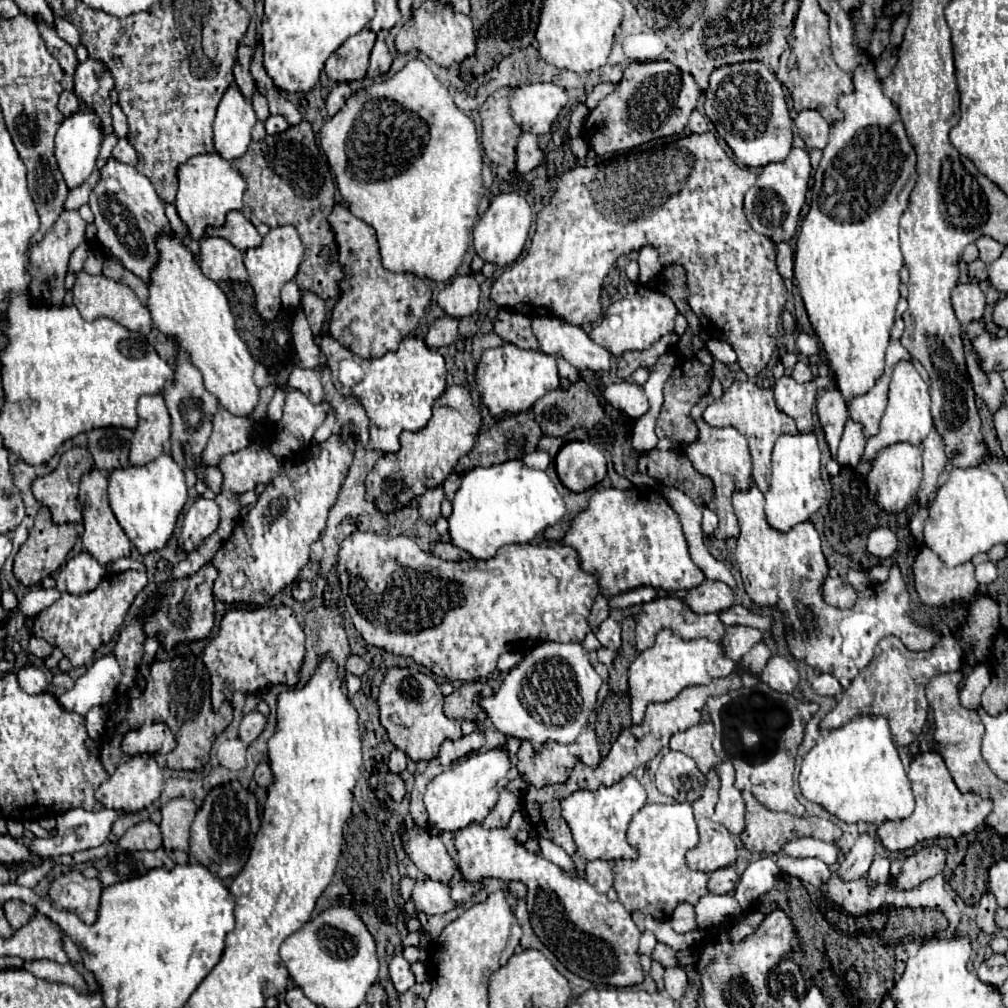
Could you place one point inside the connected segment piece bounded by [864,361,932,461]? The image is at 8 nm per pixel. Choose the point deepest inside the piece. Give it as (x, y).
(908, 417)

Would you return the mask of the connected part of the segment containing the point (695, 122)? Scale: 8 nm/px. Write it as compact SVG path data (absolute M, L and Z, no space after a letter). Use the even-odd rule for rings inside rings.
M694 111L694 113L692 113L692 117L690 117L690 123L688 123L688 127L690 127L690 131L692 131L692 133L706 133L706 131L708 131L706 117L704 117L702 113Z

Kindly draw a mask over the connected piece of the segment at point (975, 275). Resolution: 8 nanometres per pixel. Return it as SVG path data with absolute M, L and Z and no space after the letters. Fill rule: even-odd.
M980 259L972 261L972 263L968 265L968 275L970 275L970 279L974 279L974 281L984 281L984 279L988 279L986 265L984 265Z

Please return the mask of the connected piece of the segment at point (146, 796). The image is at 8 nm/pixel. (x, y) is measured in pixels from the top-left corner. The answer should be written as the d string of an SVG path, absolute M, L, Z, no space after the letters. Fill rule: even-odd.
M136 755L136 757L128 759L126 763L122 763L114 771L114 775L98 787L96 799L102 801L110 809L132 813L132 811L140 811L140 809L152 805L154 799L160 797L162 789L164 789L164 775L162 775L162 769L158 767L156 759L152 755Z

